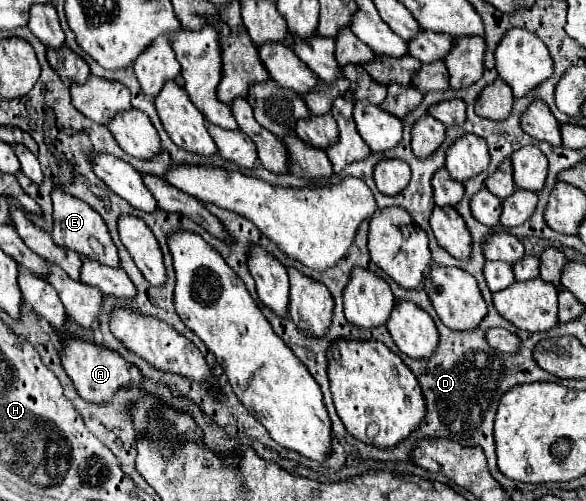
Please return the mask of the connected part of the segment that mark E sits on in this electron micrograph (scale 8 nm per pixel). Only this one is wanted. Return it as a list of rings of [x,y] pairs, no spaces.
[[[54,188],[50,198],[52,198],[52,220],[54,220],[52,240],[58,246],[72,248],[80,256],[98,260],[100,264],[106,264],[106,266],[118,266],[120,264],[116,246],[114,246],[110,234],[108,234],[108,228],[106,228],[104,220],[98,216],[98,212],[94,212],[86,202],[82,202],[74,196],[66,196],[66,192],[62,192],[60,188]]]

